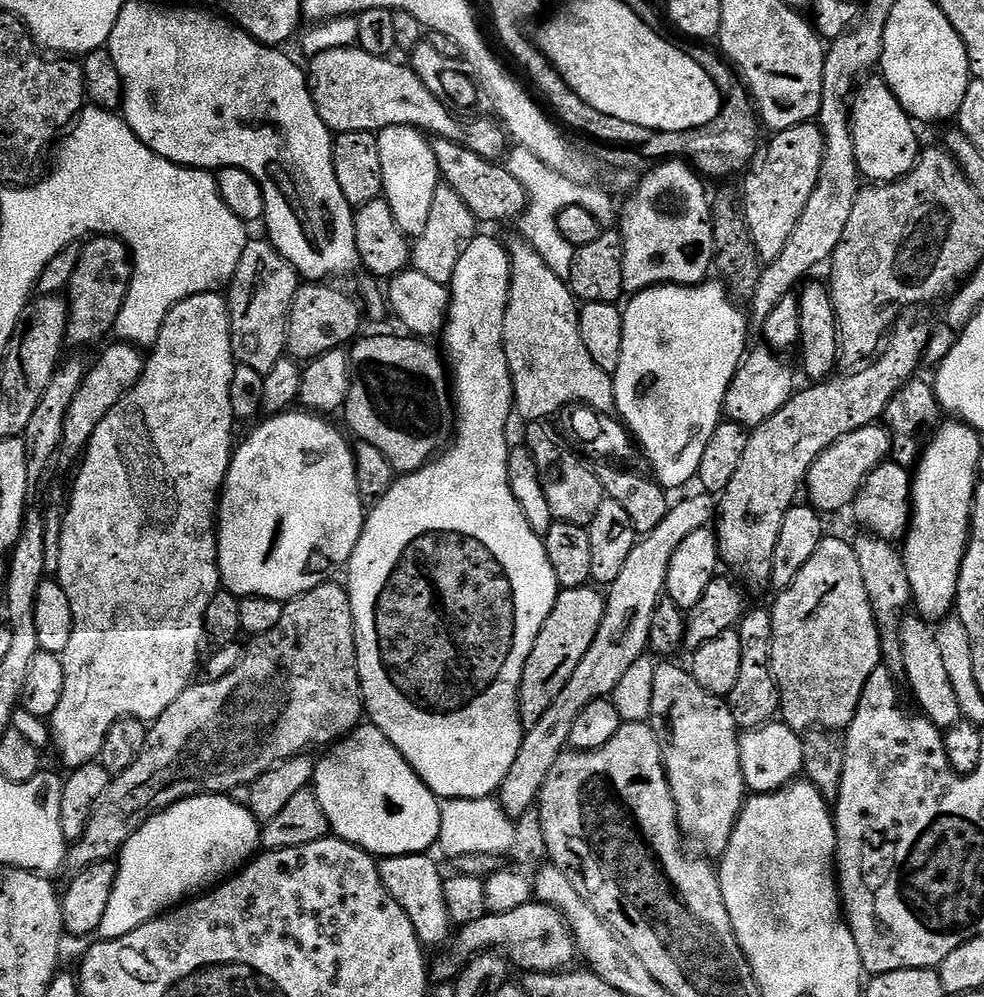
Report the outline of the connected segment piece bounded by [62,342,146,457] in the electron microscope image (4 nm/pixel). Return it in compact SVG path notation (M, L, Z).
M115 342L96 360L96 365L89 367L84 376L82 386L78 388L78 394L74 396L74 402L70 404L70 411L66 414L66 426L62 426L62 452L68 456L79 457L85 451L102 418L118 406L118 402L142 378L146 356L141 349L134 344Z

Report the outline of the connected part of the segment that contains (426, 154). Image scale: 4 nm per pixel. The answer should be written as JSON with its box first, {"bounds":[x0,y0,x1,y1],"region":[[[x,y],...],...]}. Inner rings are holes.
{"bounds":[378,126,442,236],"region":[[[390,126],[378,133],[378,150],[382,157],[382,196],[387,200],[390,210],[394,210],[394,222],[398,222],[405,236],[420,236],[422,230],[426,230],[434,194],[442,183],[438,158],[434,158],[432,140],[419,128]]]}

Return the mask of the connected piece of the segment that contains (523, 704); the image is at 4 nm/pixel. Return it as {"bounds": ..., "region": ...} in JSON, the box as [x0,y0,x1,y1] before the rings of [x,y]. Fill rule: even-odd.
{"bounds":[520,587,605,729],"region":[[[587,587],[557,591],[554,606],[530,650],[530,658],[526,658],[520,683],[520,722],[525,729],[533,728],[538,718],[550,710],[554,698],[562,694],[562,686],[566,686],[570,674],[578,670],[604,621],[605,597],[601,593],[599,596],[595,587]]]}

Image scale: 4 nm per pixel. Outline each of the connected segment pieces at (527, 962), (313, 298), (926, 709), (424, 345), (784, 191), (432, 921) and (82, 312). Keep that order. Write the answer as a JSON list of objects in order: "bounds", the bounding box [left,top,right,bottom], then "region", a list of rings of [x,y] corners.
[{"bounds":[430,902,577,981],"region":[[[533,902],[510,910],[510,914],[489,914],[470,922],[470,926],[455,933],[456,949],[431,961],[430,976],[433,981],[455,981],[468,961],[484,952],[502,954],[513,969],[526,972],[562,972],[569,967],[572,959],[577,959],[576,939],[564,921],[564,915],[548,904]]]},{"bounds":[286,282,362,362],"region":[[[304,282],[301,283],[300,289],[296,292],[296,297],[294,298],[294,302],[292,303],[292,309],[290,310],[290,314],[288,315],[288,347],[286,349],[287,355],[291,356],[293,360],[298,360],[301,362],[307,362],[313,360],[314,358],[318,358],[322,354],[326,354],[330,350],[334,350],[335,348],[344,348],[345,346],[351,345],[353,341],[357,339],[361,335],[360,332],[360,312],[362,316],[362,308],[359,303],[356,304],[351,300],[350,297],[347,296],[344,292],[335,292],[332,288],[327,288],[327,283],[324,282]]]},{"bounds":[900,614,961,730],"region":[[[912,614],[900,628],[902,638],[902,656],[904,658],[904,676],[908,680],[908,688],[916,699],[919,711],[937,729],[947,730],[961,723],[958,697],[954,695],[954,686],[942,663],[942,650],[936,641],[936,628],[919,615]]]},{"bounds":[342,336,454,474],"region":[[[368,336],[357,339],[350,348],[352,381],[342,417],[348,423],[347,431],[357,441],[365,440],[370,446],[386,454],[386,462],[398,474],[417,472],[431,464],[438,450],[454,436],[454,396],[450,391],[450,372],[446,360],[431,348],[431,343],[420,338],[400,336]]]},{"bounds":[742,122,826,262],"region":[[[816,122],[790,126],[790,130],[777,132],[771,139],[769,144],[767,141],[766,151],[763,153],[764,165],[753,176],[743,177],[744,192],[742,191],[744,217],[756,252],[764,262],[776,260],[778,254],[786,250],[794,234],[794,226],[798,226],[798,218],[802,218],[806,202],[810,202],[810,194],[814,194],[814,186],[818,186],[826,154],[824,131]]]},{"bounds":[377,853,452,948],"region":[[[427,853],[381,857],[377,868],[387,892],[406,911],[420,942],[431,948],[451,935],[452,923],[446,910],[444,876],[430,857]]]},{"bounds":[66,235,134,344],"region":[[[97,235],[83,245],[78,270],[66,289],[68,340],[76,344],[96,344],[116,327],[116,319],[132,285],[134,265],[128,247],[114,236]]]}]

